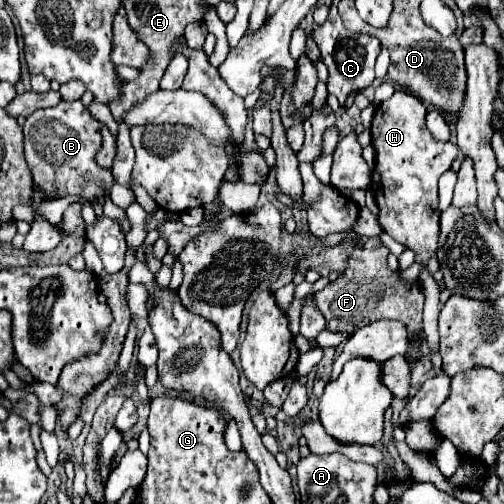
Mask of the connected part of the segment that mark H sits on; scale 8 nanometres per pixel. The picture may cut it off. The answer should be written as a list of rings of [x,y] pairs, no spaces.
[[[396,91],[390,99],[376,107],[370,133],[376,151],[376,167],[372,171],[370,189],[380,209],[378,223],[392,239],[416,253],[414,265],[402,271],[402,279],[414,281],[438,249],[438,179],[450,169],[458,155],[458,147],[432,137],[426,127],[424,103],[406,91]]]

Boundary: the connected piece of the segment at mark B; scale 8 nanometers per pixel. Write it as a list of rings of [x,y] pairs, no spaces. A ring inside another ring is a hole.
[[[62,101],[56,107],[50,109],[38,109],[34,111],[26,123],[24,123],[24,141],[26,141],[26,163],[28,169],[32,173],[32,181],[34,187],[38,191],[44,193],[46,199],[52,199],[52,195],[56,199],[66,197],[66,195],[74,195],[80,201],[90,201],[92,197],[98,197],[102,201],[102,193],[108,193],[112,187],[112,173],[106,169],[100,169],[94,161],[96,151],[100,149],[102,143],[102,123],[98,119],[94,119],[88,111],[86,105],[82,105],[82,101]]]

